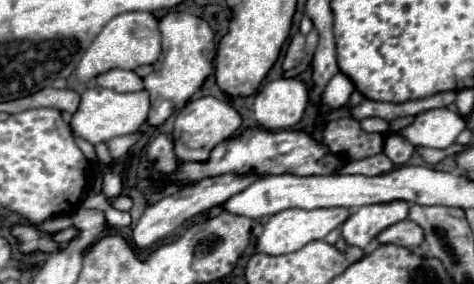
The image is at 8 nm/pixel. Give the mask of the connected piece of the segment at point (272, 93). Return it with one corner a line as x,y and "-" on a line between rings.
299,77
268,82
254,102
254,118
262,128
284,130
300,122
309,103
309,90

